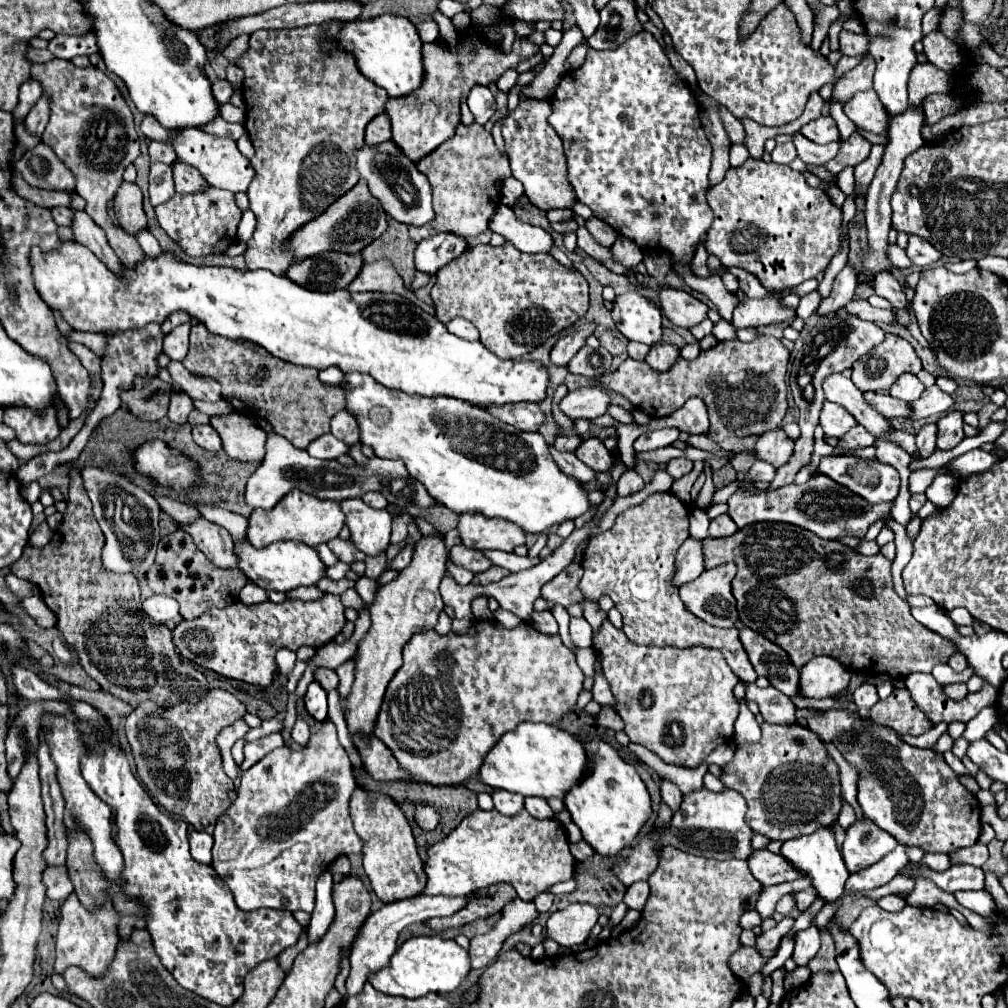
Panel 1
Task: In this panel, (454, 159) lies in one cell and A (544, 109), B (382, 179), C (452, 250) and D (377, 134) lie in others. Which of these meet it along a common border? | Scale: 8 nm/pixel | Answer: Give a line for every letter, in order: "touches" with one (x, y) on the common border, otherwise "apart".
A: touches (509, 164)
B: touches (430, 194)
C: touches (442, 231)
D: apart

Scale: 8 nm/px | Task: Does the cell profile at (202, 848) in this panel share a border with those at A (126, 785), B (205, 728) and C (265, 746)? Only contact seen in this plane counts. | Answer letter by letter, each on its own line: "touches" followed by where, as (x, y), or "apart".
A: touches (190, 851)
B: touches (202, 831)
C: apart

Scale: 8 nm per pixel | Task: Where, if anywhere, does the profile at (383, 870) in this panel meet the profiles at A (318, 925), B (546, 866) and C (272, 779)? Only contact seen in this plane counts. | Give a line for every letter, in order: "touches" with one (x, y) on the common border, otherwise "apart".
A: apart
B: touches (425, 877)
C: touches (352, 821)

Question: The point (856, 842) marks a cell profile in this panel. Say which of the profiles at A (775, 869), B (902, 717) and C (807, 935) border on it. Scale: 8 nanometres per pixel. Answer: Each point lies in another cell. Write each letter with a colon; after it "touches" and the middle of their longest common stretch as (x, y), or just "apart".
A: apart
B: apart
C: apart

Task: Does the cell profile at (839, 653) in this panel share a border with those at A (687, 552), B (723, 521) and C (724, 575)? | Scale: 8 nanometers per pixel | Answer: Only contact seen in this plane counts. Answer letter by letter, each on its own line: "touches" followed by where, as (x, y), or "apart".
A: touches (703, 554)
B: touches (723, 537)
C: touches (731, 583)

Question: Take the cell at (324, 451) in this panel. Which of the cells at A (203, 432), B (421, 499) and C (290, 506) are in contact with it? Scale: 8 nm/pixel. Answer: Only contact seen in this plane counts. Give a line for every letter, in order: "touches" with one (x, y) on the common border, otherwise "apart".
A: apart
B: touches (318, 457)
C: apart

